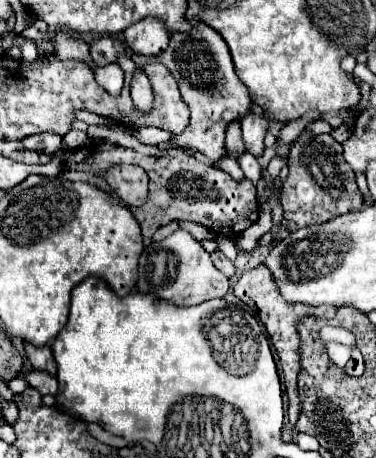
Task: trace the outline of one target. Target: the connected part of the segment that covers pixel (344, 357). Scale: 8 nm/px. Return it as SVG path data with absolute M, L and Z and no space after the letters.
M337 342L337 346L327 346L327 352L329 352L329 358L337 364L337 366L341 366L341 368L345 368L345 364L347 364L347 360L351 360L351 346L341 346L339 342Z

